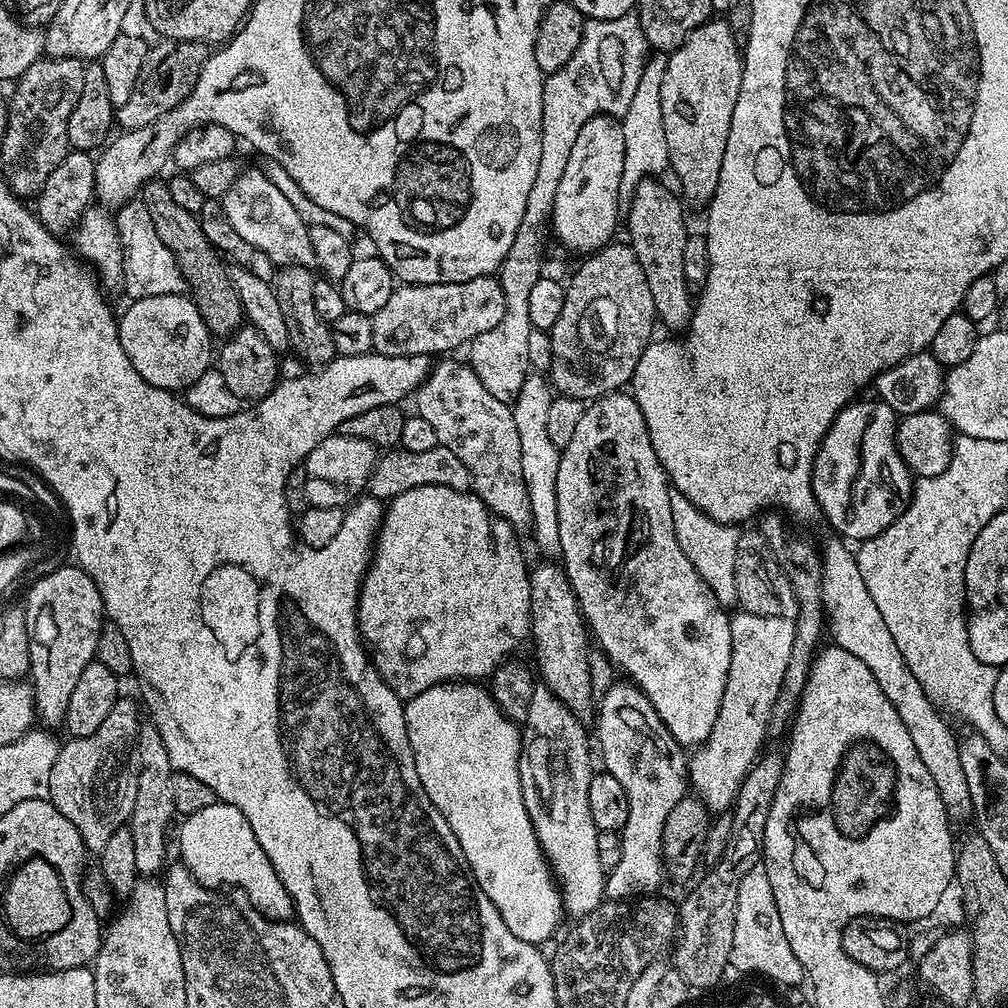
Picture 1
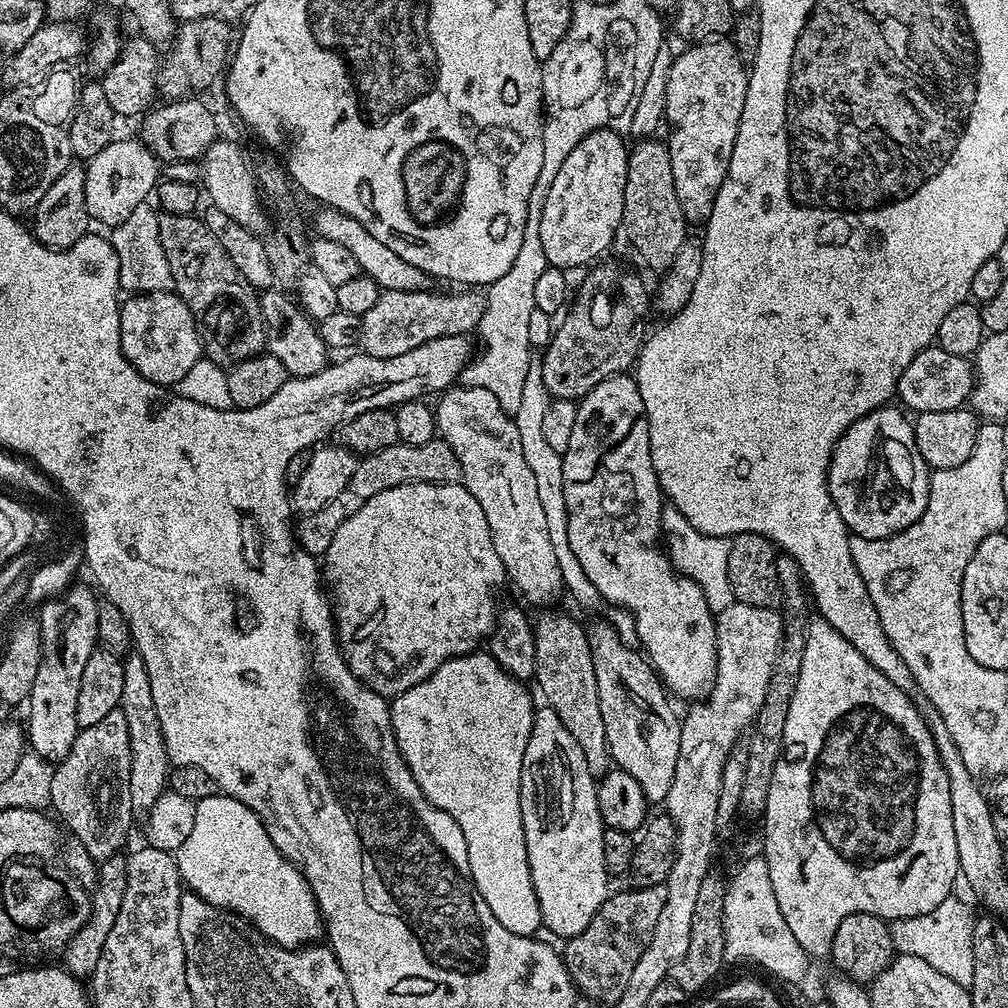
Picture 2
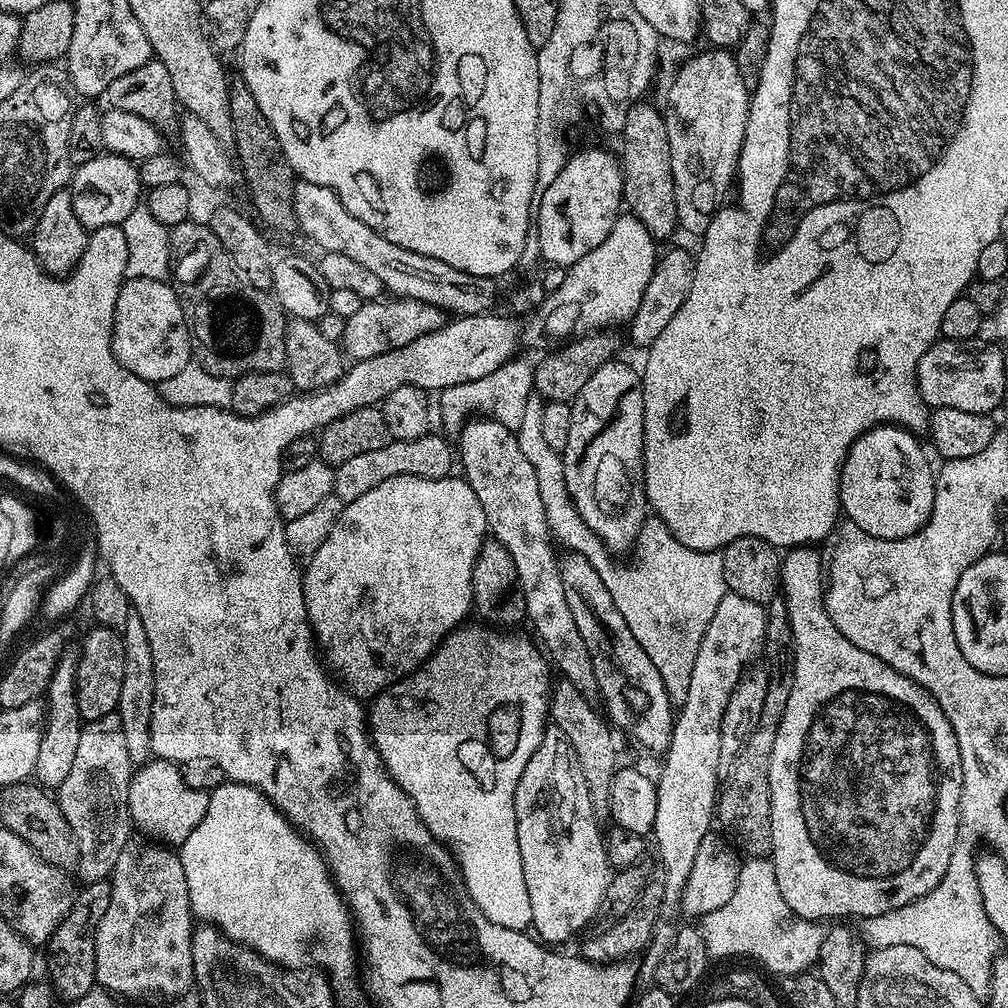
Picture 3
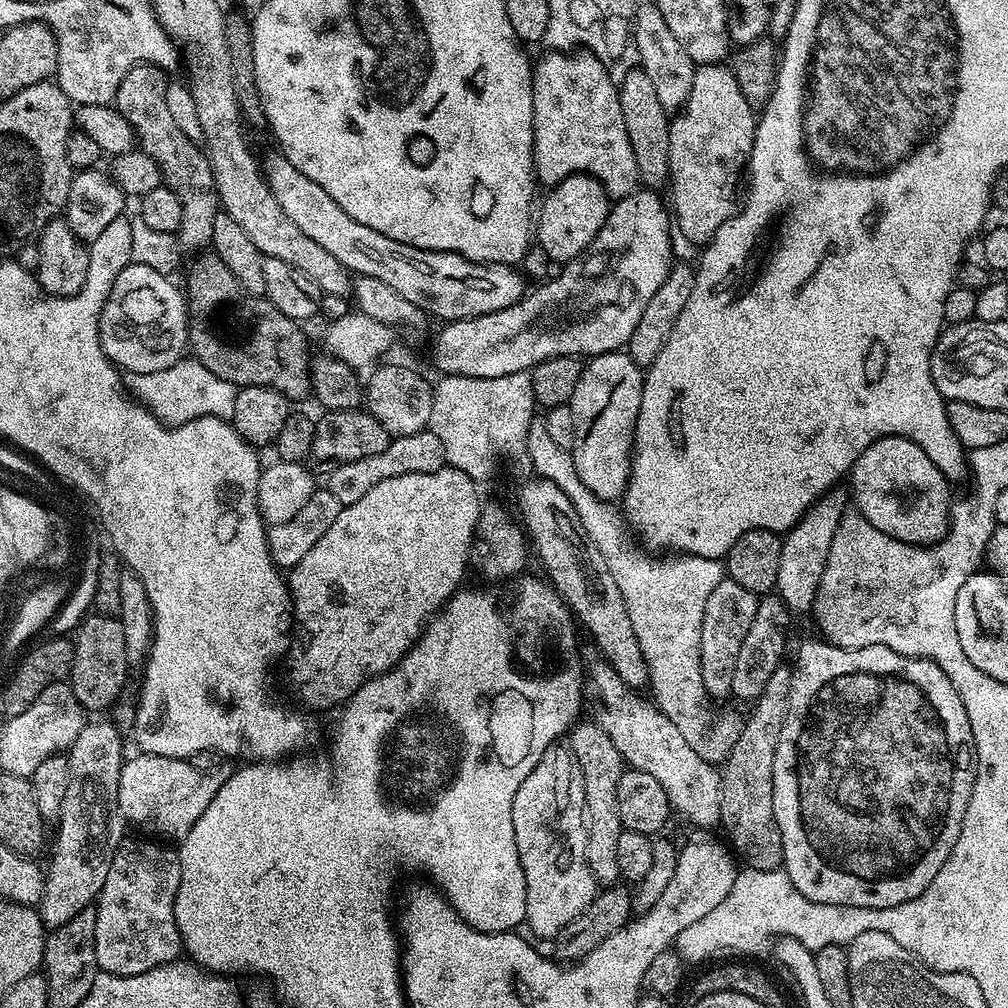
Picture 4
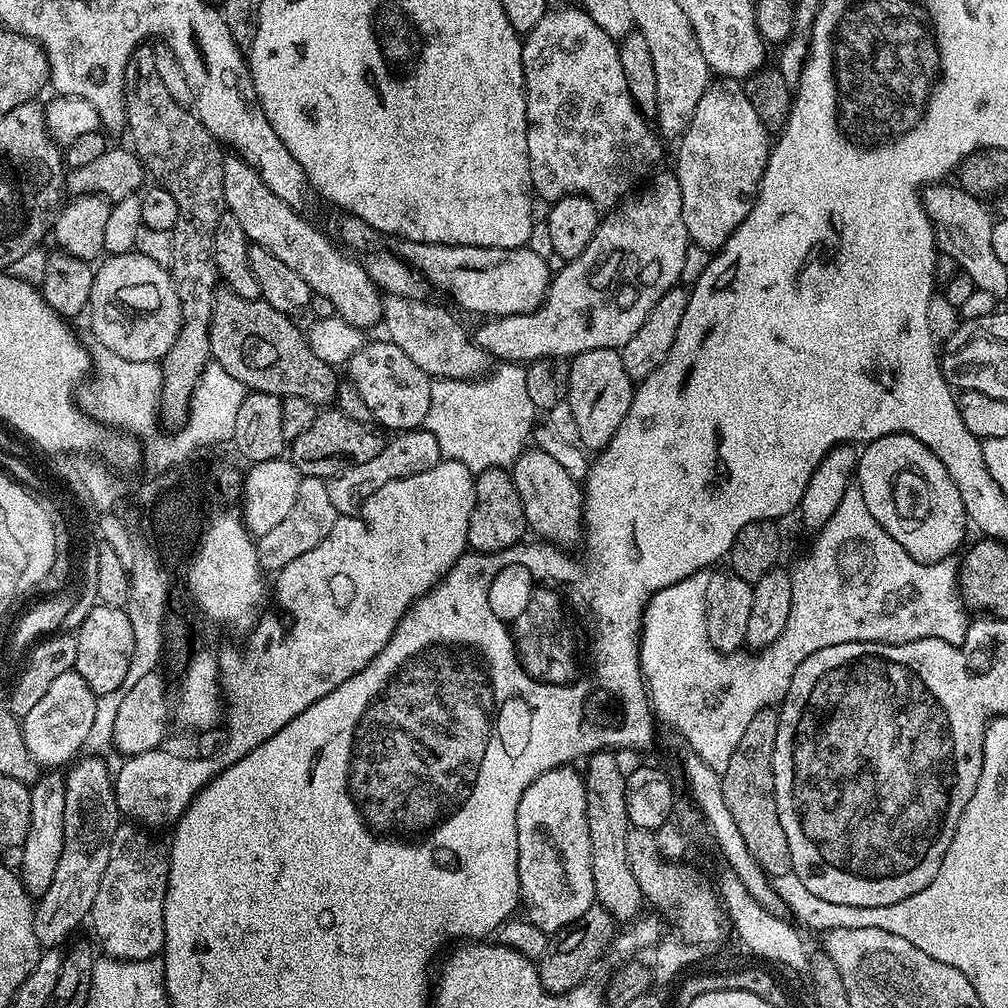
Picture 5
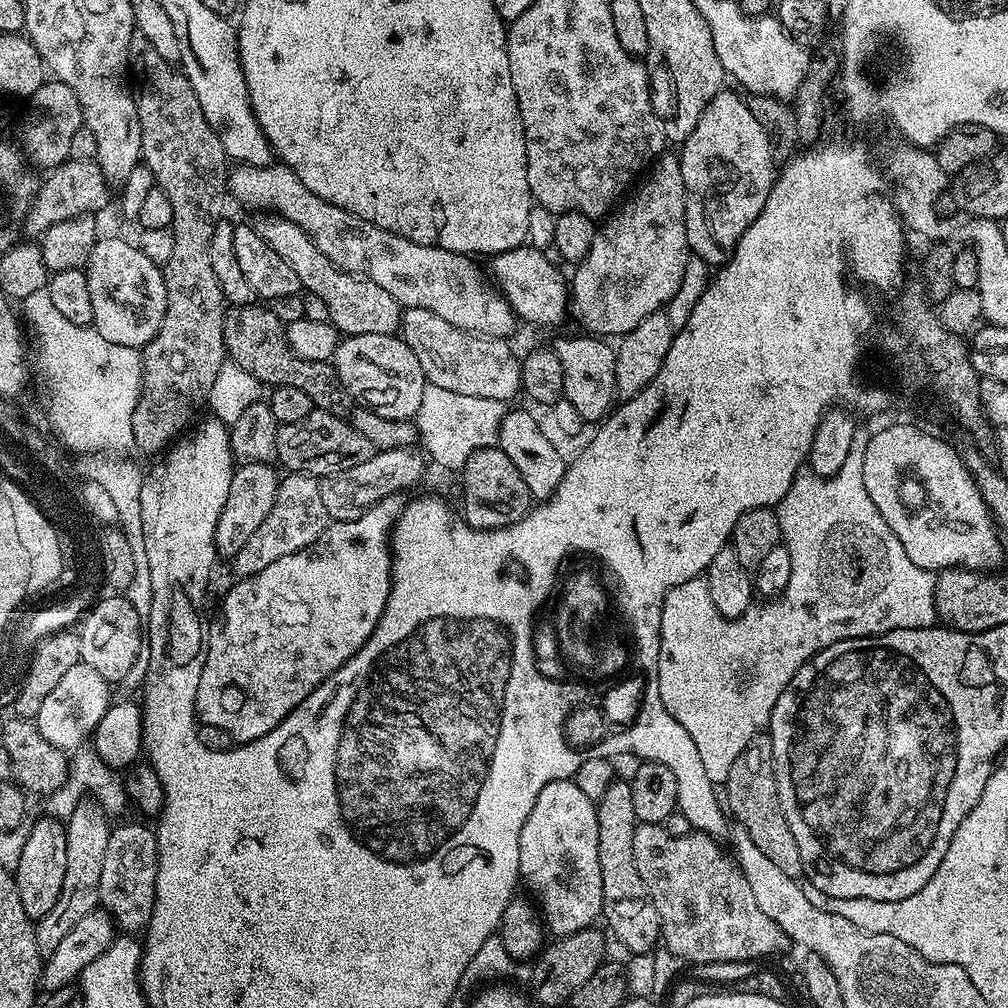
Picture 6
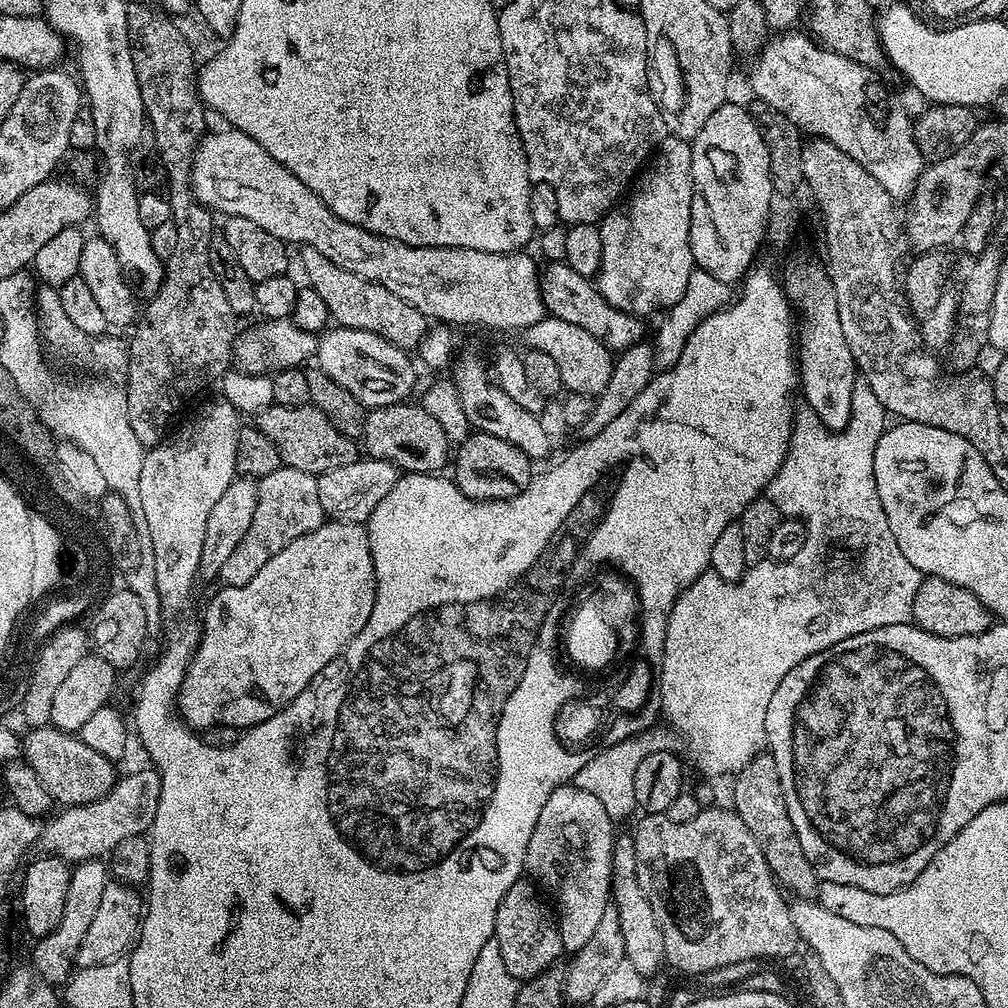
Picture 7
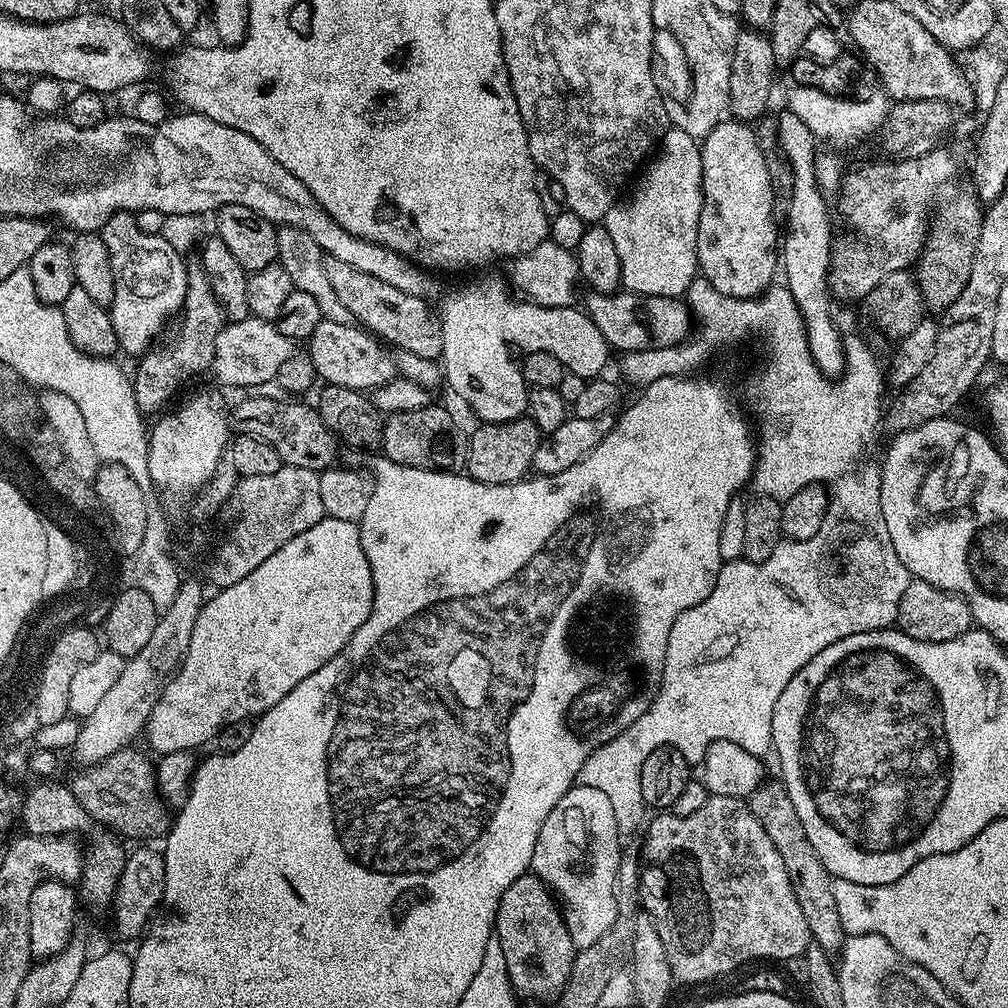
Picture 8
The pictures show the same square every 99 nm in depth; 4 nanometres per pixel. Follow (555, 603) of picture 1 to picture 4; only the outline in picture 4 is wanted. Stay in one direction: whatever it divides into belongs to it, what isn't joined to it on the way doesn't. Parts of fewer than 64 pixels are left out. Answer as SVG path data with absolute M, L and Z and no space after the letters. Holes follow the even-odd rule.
M588 718L585 724L583 722L573 724L567 733L566 740L574 758L578 758L578 766L584 775L584 821L588 831L586 862L594 874L597 885L612 886L621 879L618 864L618 834L625 831L625 826L618 814L618 782L622 782L622 774L626 771L626 761L622 758L622 754L618 754L618 746L614 746L610 734L606 734L606 730L602 730L602 726L596 723L595 719Z

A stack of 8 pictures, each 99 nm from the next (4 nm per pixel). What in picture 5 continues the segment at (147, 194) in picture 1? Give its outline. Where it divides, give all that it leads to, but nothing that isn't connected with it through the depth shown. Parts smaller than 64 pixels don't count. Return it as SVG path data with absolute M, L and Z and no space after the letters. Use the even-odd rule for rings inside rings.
M226 287L216 293L210 350L213 361L253 392L306 398L311 404L328 406L335 401L341 383L336 377L337 369L310 350L307 335L300 332L289 313L274 310L261 299L238 298Z

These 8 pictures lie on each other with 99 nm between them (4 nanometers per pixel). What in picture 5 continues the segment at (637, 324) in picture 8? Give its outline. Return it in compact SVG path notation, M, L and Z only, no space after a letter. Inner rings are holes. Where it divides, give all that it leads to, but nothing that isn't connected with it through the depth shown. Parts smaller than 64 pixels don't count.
M400 240L394 251L405 264L412 265L433 289L441 288L454 303L468 312L477 312L480 318L513 316L533 312L548 293L550 275L546 270L546 259L534 254L534 250L523 248L483 248L465 244L419 244L413 240Z

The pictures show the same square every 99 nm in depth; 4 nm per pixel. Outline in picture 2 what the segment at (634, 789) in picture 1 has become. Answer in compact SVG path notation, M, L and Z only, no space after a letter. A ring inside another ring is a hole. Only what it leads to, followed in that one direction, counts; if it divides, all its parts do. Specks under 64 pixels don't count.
M604 622L604 624L596 624L593 628L587 629L588 645L592 651L592 657L594 658L594 678L598 682L598 702L602 706L602 723L606 725L606 742L608 743L608 754L611 763L617 768L626 770L626 774L630 774L630 778L635 778L638 781L638 786L642 786L642 794L646 794L649 805L656 806L656 803L667 801L668 791L670 790L670 782L674 782L674 770L678 766L678 746L680 745L680 725L682 723L681 717L676 716L676 712L672 709L672 704L669 693L666 691L661 679L656 674L656 669L652 667L651 663L639 651L638 653L632 649L633 645L624 641L622 637L618 635L616 629L612 627L611 623Z

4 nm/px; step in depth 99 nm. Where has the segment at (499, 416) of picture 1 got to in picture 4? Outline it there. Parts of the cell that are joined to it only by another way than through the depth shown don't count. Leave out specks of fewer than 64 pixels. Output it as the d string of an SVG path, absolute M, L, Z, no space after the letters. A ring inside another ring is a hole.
M595 658L588 664L588 681L582 684L586 704L593 708L596 723L610 734L618 754L626 761L628 768L646 770L666 790L666 798L689 820L692 828L716 830L721 827L722 786L720 772L703 751L695 748L693 741L670 718L662 708L657 708L651 699L643 700L640 694L624 684L618 674L603 659Z

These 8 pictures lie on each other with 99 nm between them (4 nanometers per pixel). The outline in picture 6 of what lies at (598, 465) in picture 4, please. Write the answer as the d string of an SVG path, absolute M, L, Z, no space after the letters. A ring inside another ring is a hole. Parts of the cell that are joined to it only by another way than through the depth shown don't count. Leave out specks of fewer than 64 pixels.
M579 334L580 336L564 336L557 344L554 344L554 351L562 362L562 374L564 375L564 394L563 399L574 402L574 410L582 414L586 422L600 422L613 411L614 403L617 399L616 383L614 382L614 366L616 365L616 354L607 339L591 334Z

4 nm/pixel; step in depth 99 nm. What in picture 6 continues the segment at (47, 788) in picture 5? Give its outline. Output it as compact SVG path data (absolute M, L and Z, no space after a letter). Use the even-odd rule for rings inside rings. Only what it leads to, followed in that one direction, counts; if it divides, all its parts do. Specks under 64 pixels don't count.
M47 814L41 816L41 820L34 821L32 828L27 829L26 846L22 846L22 858L18 858L18 866L14 870L16 885L18 886L18 898L22 898L22 907L26 909L26 914L33 922L41 920L46 914L50 914L54 902L58 902L58 894L62 892L62 878L66 878L65 821Z

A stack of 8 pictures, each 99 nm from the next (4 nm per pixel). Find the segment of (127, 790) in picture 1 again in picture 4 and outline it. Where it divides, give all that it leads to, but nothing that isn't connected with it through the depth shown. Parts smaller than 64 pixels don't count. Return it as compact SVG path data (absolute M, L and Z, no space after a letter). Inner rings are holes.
M96 718L93 722L85 723L84 728L78 734L78 738L72 743L71 748L67 749L66 755L70 762L70 787L66 789L66 802L62 802L62 810L60 811L60 818L58 821L58 827L60 829L56 832L56 853L52 856L52 861L49 862L48 868L46 864L46 875L44 878L44 893L40 899L38 905L38 911L40 913L41 920L49 929L62 926L62 922L70 922L70 918L74 918L74 914L78 914L78 910L84 910L86 908L93 907L94 901L99 897L102 886L106 882L106 874L110 874L110 862L114 858L114 854L119 850L122 841L125 839L126 833L126 821L124 815L120 813L120 807L118 806L118 778L122 774L122 766L126 759L126 751L124 752L124 744L120 741L122 736L121 729L117 728L115 723L111 719L100 720L104 718Z

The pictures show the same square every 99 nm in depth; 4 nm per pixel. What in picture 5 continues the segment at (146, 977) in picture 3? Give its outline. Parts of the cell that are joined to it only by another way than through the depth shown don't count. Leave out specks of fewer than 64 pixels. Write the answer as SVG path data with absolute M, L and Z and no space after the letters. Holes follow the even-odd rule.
M124 822L119 825L114 834L114 842L110 842L110 862L106 862L106 874L102 874L102 883L98 886L98 894L94 894L94 906L90 913L90 925L96 931L100 944L105 948L107 955L113 960L150 960L159 957L164 950L164 899L168 889L168 861L169 853L156 840L151 840L144 832L143 827L132 822Z

